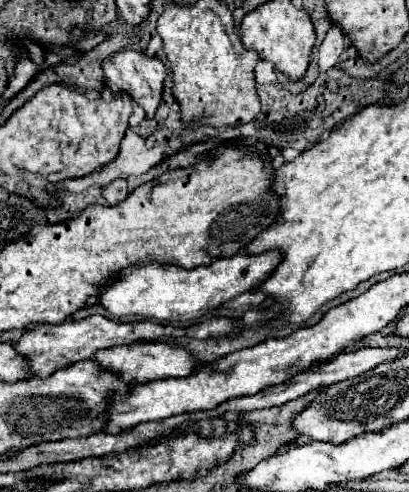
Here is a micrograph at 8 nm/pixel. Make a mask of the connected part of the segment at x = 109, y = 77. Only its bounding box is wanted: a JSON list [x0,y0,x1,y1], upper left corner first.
[102,49,166,119]

